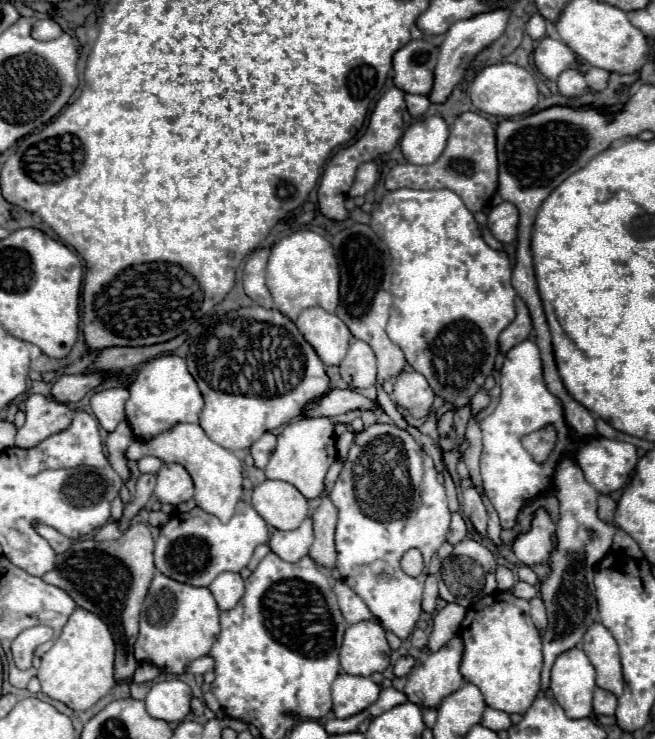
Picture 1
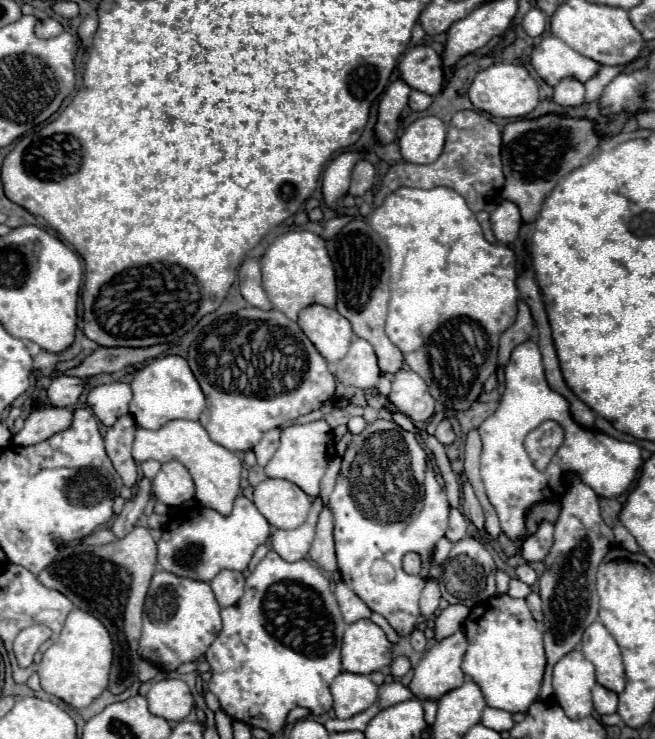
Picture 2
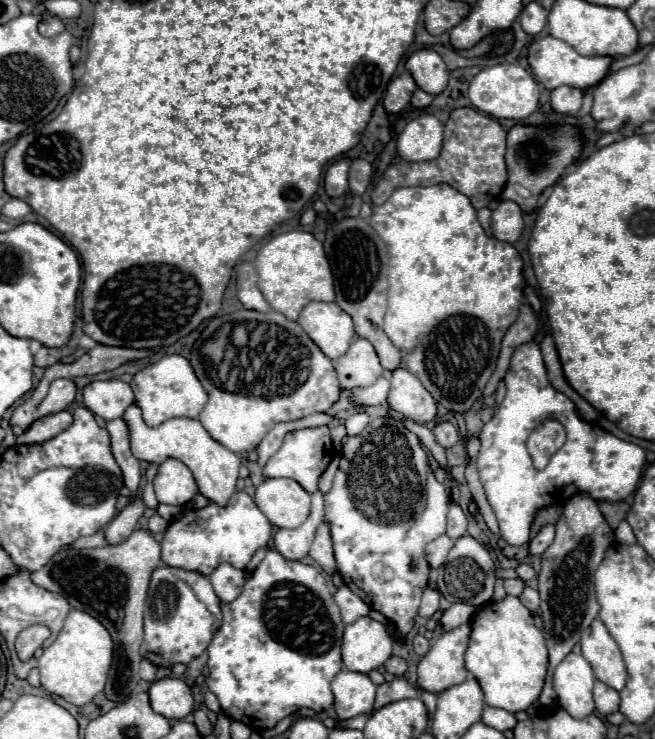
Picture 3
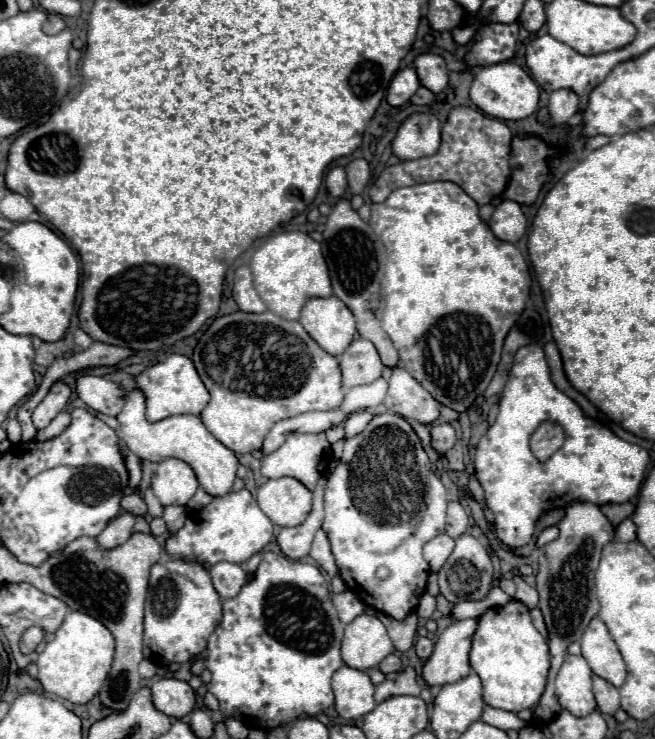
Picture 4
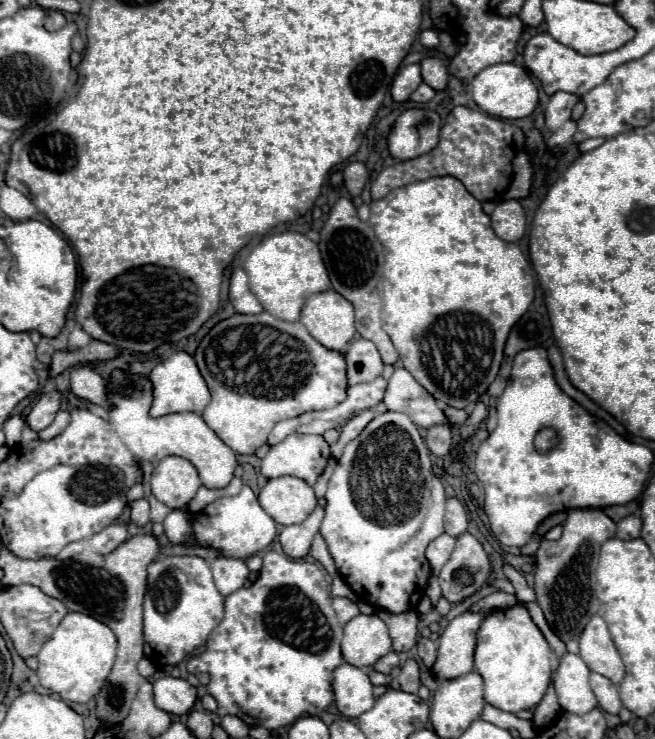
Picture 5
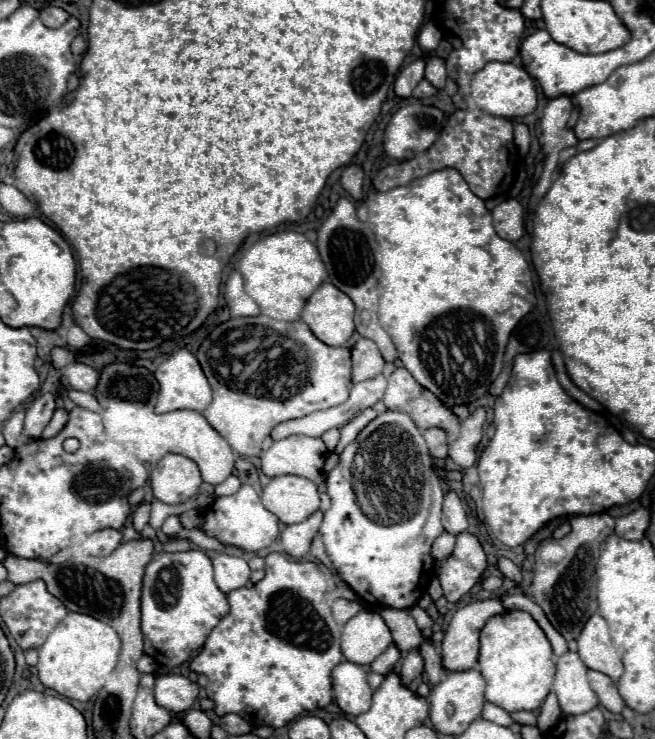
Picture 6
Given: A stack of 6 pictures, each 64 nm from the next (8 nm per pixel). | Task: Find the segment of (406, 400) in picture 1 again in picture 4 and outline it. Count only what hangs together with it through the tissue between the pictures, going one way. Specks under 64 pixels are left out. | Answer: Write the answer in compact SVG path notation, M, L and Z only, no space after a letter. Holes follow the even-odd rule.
M394 368L390 388L384 400L386 408L420 424L430 424L438 418L438 402L430 392L404 368Z

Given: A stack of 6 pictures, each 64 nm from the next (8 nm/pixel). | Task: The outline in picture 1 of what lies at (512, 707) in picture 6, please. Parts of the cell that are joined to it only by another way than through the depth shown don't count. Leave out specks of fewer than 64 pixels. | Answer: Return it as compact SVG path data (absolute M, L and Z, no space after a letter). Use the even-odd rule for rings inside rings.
M498 590L482 598L478 606L466 614L458 636L464 642L460 664L464 680L480 688L490 708L508 714L524 714L540 692L542 672L542 638L530 620L528 600L516 598L512 590Z

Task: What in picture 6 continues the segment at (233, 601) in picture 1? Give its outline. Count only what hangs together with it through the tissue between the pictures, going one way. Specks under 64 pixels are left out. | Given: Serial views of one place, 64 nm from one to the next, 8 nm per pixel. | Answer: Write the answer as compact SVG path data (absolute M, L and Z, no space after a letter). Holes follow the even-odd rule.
M218 554L214 560L214 580L216 586L228 594L232 590L238 590L246 586L250 580L250 568L244 558L240 556L228 556L228 554Z

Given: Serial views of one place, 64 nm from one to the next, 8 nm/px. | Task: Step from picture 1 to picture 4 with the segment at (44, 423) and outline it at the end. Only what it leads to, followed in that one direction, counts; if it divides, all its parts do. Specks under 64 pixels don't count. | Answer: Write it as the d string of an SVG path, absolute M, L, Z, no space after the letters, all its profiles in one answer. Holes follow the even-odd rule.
M60 412L46 428L38 430L36 440L50 440L50 438L56 438L60 432L64 432L64 428L66 428L70 422L72 422L70 412Z

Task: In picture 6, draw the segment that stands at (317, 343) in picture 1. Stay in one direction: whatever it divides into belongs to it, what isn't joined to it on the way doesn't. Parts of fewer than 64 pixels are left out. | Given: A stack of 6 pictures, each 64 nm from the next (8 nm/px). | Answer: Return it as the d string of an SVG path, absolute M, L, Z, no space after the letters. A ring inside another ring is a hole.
M326 282L308 298L302 320L324 344L344 346L354 334L354 302Z

